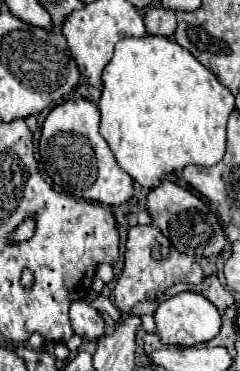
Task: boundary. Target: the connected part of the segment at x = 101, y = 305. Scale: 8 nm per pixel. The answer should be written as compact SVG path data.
M98 295L95 299L91 301L86 299L86 302L99 312L106 312L108 315L111 315L111 318L115 322L119 323L121 321L120 311L118 311L118 308L112 303L109 298L103 297L102 295Z

